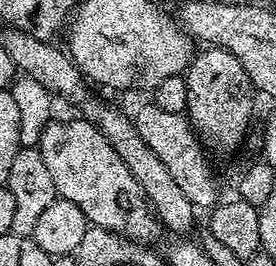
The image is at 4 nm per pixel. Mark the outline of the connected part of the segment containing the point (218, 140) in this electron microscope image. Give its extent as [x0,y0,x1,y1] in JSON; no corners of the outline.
[184,46,255,155]

